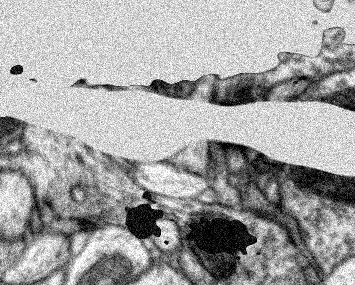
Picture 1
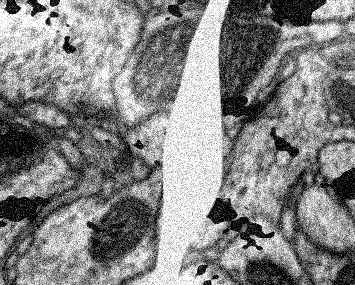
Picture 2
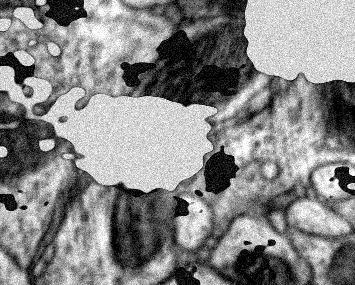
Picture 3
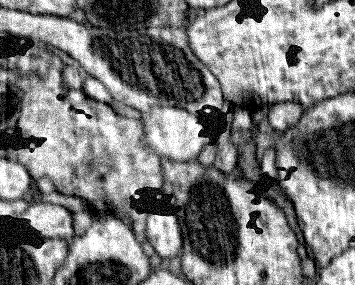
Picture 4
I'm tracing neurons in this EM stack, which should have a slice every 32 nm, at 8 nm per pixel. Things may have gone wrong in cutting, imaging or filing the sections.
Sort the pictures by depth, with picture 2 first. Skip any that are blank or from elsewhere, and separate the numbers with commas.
2, 3, 1, 4

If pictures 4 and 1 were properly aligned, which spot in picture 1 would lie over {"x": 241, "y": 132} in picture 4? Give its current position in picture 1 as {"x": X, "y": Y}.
{"x": 239, "y": 175}

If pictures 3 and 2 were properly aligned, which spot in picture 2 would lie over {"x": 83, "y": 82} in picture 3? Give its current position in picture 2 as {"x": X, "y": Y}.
{"x": 69, "y": 73}

